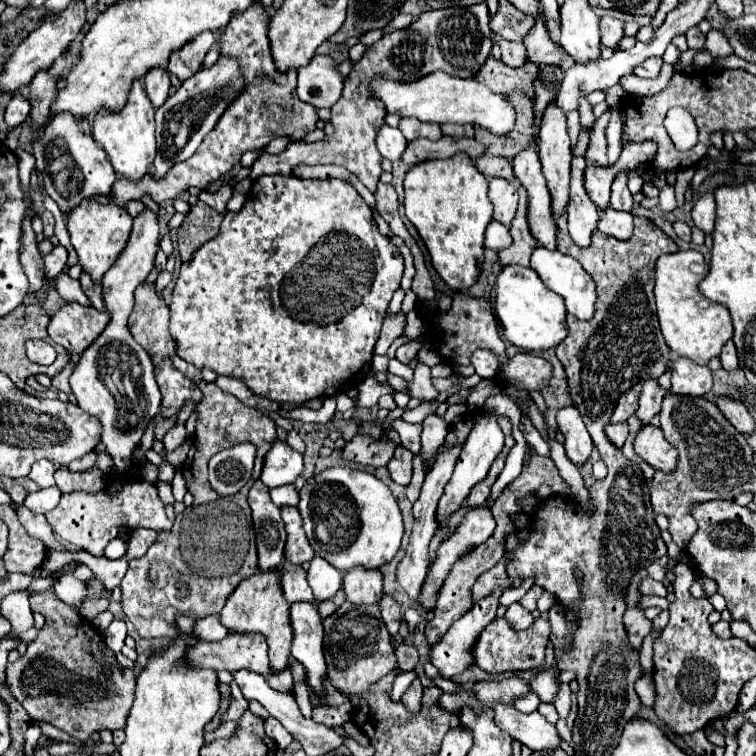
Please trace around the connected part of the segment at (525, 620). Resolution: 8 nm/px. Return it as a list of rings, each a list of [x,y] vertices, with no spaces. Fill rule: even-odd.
[[[521,603],[509,605],[509,609],[507,609],[507,613],[505,613],[505,619],[511,621],[511,627],[513,627],[513,629],[527,629],[527,627],[533,623],[531,611],[527,611]]]

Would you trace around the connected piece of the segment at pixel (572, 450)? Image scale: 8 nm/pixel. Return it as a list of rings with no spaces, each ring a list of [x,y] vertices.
[[[567,405],[567,407],[559,409],[557,425],[559,425],[559,431],[565,435],[567,457],[575,465],[585,463],[593,451],[593,441],[585,429],[585,423],[579,417],[579,411],[575,409],[575,405]]]

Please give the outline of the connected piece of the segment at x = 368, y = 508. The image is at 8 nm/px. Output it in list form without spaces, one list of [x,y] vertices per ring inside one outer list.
[[[347,465],[331,467],[311,477],[299,495],[301,501],[297,509],[303,517],[303,529],[317,553],[307,569],[307,581],[317,601],[331,599],[337,593],[341,587],[339,571],[347,571],[357,565],[377,569],[383,563],[389,563],[399,551],[403,537],[401,511],[391,489],[373,473],[351,469]]]

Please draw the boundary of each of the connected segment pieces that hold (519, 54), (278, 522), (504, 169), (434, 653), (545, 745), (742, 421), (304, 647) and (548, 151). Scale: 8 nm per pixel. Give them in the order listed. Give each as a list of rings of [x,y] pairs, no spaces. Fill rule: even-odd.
[[[497,37],[497,43],[501,47],[501,59],[511,67],[523,67],[527,63],[527,55],[523,49],[523,43],[513,43]]]
[[[261,479],[249,489],[249,507],[253,511],[253,527],[257,535],[259,569],[279,569],[283,563],[287,533],[283,529],[281,509],[271,501],[269,489]]]
[[[481,155],[475,161],[477,169],[485,175],[485,177],[503,177],[507,181],[513,181],[513,169],[511,169],[511,161],[503,159],[503,157],[493,157],[493,155]]]
[[[497,587],[493,589],[491,595],[477,601],[473,605],[473,609],[469,613],[465,613],[459,621],[455,621],[451,625],[451,629],[445,633],[445,637],[431,647],[431,663],[441,671],[441,677],[445,679],[451,679],[459,673],[463,673],[471,663],[473,663],[473,657],[471,657],[471,649],[475,645],[475,639],[479,637],[479,633],[485,629],[485,625],[489,625],[489,621],[495,619],[495,613],[499,607],[499,597],[501,597],[503,589]]]
[[[493,703],[491,709],[495,713],[495,725],[499,725],[499,729],[509,733],[513,739],[527,745],[531,751],[559,747],[561,737],[555,725],[551,725],[539,711],[525,715],[509,703]]]
[[[715,397],[713,403],[719,407],[723,417],[727,417],[727,421],[735,429],[739,429],[739,433],[751,433],[755,429],[755,421],[753,421],[753,417],[749,415],[747,407],[741,401],[737,401],[733,397],[725,397],[725,399],[723,397]]]
[[[293,603],[291,605],[291,625],[293,625],[293,631],[295,631],[291,655],[305,667],[307,685],[309,685],[311,693],[315,693],[319,703],[321,703],[321,701],[325,701],[325,695],[327,695],[325,685],[323,685],[323,681],[327,679],[327,663],[325,663],[325,657],[323,657],[323,625],[321,625],[321,617],[317,613],[317,605]]]
[[[555,103],[545,109],[541,119],[539,155],[551,193],[551,211],[555,217],[559,217],[569,205],[569,173],[573,155],[565,129],[565,115],[555,107]]]

